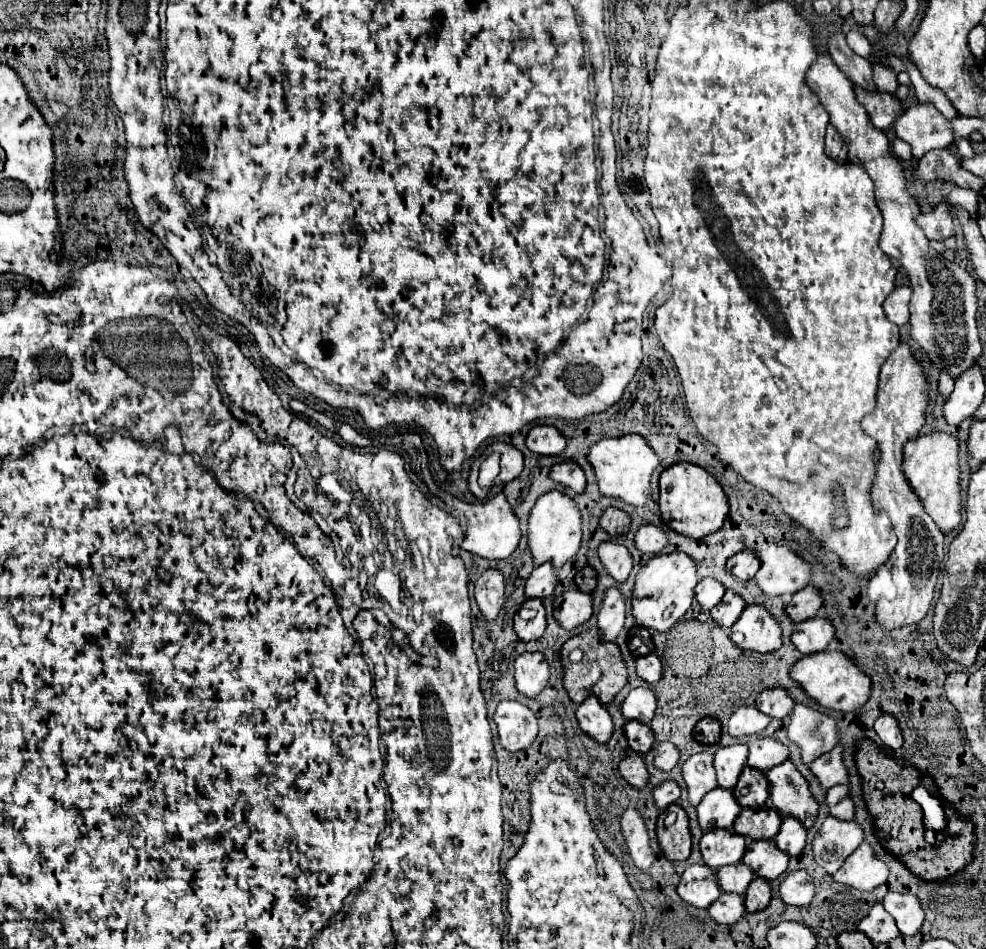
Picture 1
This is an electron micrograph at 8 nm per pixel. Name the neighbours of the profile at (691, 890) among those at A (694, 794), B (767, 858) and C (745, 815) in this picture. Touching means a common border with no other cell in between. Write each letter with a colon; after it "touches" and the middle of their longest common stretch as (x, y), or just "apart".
A: apart
B: apart
C: apart

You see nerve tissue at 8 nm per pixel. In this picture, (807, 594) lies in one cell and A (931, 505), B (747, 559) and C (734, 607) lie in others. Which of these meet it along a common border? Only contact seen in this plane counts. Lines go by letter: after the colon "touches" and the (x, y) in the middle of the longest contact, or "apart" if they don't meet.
A: apart
B: apart
C: apart

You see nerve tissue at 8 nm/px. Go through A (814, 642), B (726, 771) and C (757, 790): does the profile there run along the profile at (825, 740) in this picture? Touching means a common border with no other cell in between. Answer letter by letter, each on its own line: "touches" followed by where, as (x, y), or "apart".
A: apart
B: apart
C: apart

